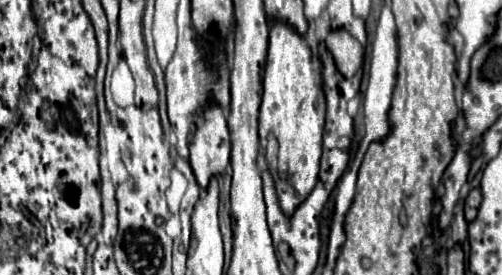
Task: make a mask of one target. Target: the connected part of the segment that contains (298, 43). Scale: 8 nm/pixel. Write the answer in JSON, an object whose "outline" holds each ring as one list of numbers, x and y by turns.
{"outline":[[271,23,269,53,265,65,265,91,259,109,259,137,261,149,267,145,267,135,273,133,279,143,277,169,271,169,279,207,285,217,293,217,295,209,313,191,319,175,321,135,325,125,325,97,321,81,321,61,315,61,303,37,289,25]]}

